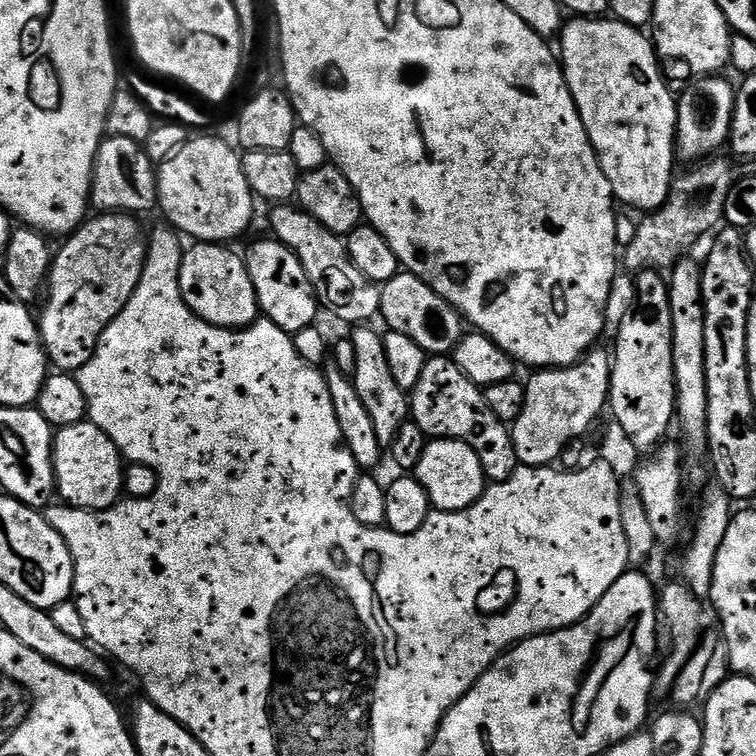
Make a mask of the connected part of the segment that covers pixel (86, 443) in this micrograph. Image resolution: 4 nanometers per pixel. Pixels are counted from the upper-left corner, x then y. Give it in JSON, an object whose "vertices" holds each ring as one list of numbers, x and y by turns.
{"vertices":[[90,422,66,426,55,433,52,465,56,471,56,490,65,505,101,512,113,508,121,499,126,461,112,439]]}

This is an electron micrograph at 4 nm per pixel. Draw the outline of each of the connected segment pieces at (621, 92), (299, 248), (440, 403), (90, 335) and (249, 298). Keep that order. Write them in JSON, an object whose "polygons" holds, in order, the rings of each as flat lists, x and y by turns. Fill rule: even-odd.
{"polygons":[[[615,18,569,19,559,33,559,40,558,56,564,77,586,126,586,134,600,156,600,165,610,182,613,197,621,205,630,204,634,208,644,208,645,213,654,212,666,203,674,179,672,167,678,164,678,100,668,89,670,84,662,71,662,61,656,55,653,41,641,29]],[[295,203,277,204,271,210,271,235,282,241,290,250,294,250,294,254,298,254,298,262,302,262,302,270,306,270,306,278,310,278,316,288,317,297,323,301,326,308,338,319,352,324,351,326,360,326,377,319,380,316,381,285,366,278,366,274,358,270,348,253,347,243,330,230,326,230,322,222,318,222]],[[447,355,425,359,422,378,410,392,411,419,429,438,461,440,478,454,489,481,508,480,516,473,518,461,509,425,499,420,484,397,484,388,474,383]],[[106,212,85,219,84,223,63,241,64,244,52,257,52,268,48,272,46,295,43,297,44,309,38,312,40,341,48,354,49,361,59,371,75,374,80,371,94,354,96,344,102,338,106,326,130,302,130,294,142,278,144,263,148,257,146,228,139,224,135,215,127,212]],[[220,242,193,243,185,251,180,267,180,289,184,301,198,318,223,328,247,328,261,315,260,303,254,294,254,282,250,282,243,255,228,248,231,247]]]}

